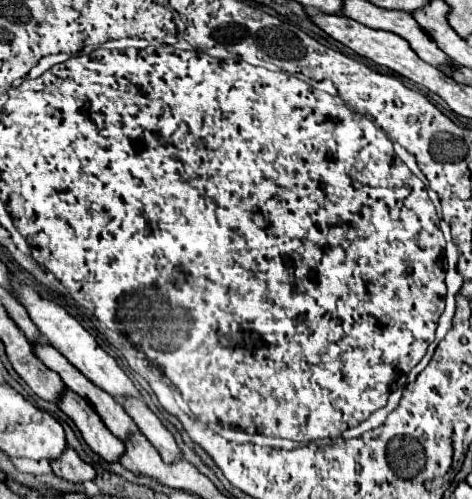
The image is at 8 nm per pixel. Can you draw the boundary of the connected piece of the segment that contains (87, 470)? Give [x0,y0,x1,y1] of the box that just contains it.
[50,448,96,482]

